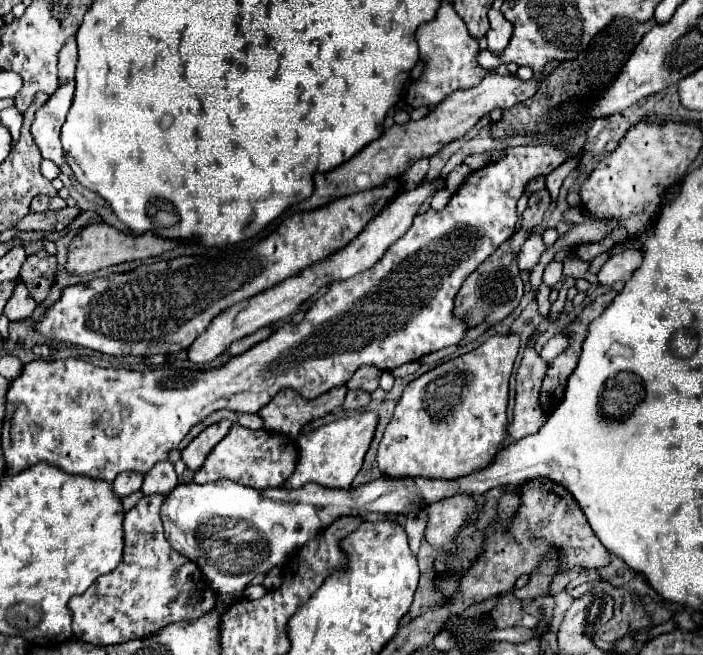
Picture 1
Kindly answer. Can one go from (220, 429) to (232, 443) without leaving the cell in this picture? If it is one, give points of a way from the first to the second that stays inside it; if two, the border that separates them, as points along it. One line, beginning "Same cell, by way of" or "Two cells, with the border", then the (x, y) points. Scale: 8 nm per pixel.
Two cells, with the border (190, 476), (203, 467), (211, 450), (225, 438), (232, 424)

